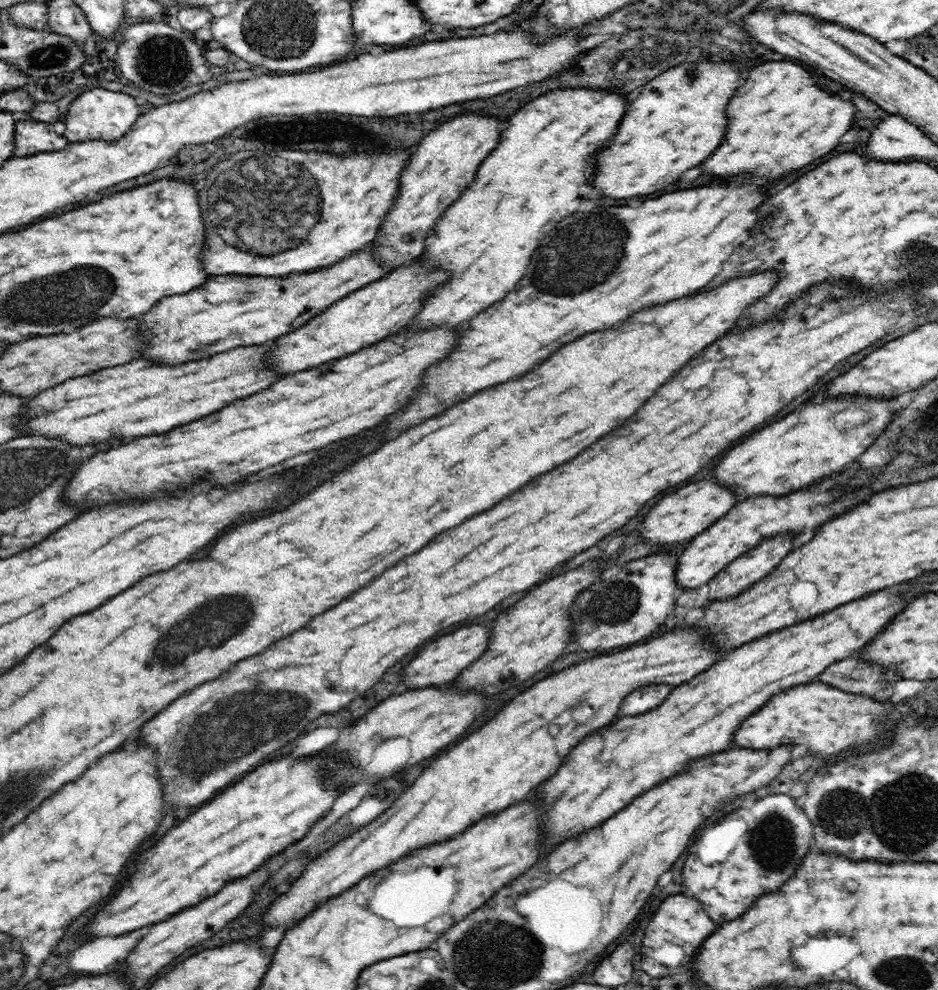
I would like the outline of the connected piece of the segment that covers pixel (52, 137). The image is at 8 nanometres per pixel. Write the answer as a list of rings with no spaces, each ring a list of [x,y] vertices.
[[[19,119],[16,124],[14,156],[32,156],[36,152],[52,152],[66,148],[66,138],[56,134],[52,124]]]

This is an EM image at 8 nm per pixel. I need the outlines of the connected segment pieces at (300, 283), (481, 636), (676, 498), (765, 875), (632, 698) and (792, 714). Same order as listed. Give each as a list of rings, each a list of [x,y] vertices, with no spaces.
[[[372,246],[366,250],[358,250],[356,254],[350,254],[336,263],[336,266],[328,266],[328,270],[316,270],[310,274],[288,274],[284,278],[252,278],[252,276],[210,276],[204,286],[198,286],[196,290],[188,294],[176,294],[172,298],[160,300],[150,312],[142,318],[142,330],[148,338],[148,348],[144,350],[144,356],[150,360],[160,360],[164,364],[184,364],[190,360],[202,360],[208,356],[214,356],[218,352],[226,352],[232,346],[250,346],[250,344],[264,344],[268,340],[276,340],[306,322],[310,322],[316,314],[324,312],[328,306],[332,306],[342,296],[348,296],[350,292],[366,287],[370,282],[380,280],[386,276],[388,270],[384,270],[372,254]]]
[[[470,626],[470,628],[460,628],[448,636],[438,638],[436,642],[430,642],[404,670],[404,682],[410,688],[424,688],[424,686],[436,686],[444,682],[452,682],[460,676],[460,672],[470,666],[484,650],[488,648],[490,642],[490,628],[488,626]]]
[[[700,480],[694,484],[688,484],[674,494],[664,496],[644,518],[644,528],[638,530],[648,542],[662,542],[662,544],[672,544],[672,542],[690,542],[697,534],[704,532],[713,522],[722,518],[734,504],[736,504],[736,494],[732,490],[720,486],[718,482],[712,480]]]
[[[772,794],[766,798],[754,800],[754,804],[746,808],[738,808],[736,812],[720,818],[716,824],[706,822],[698,833],[698,844],[690,846],[690,854],[684,866],[684,884],[688,890],[704,904],[704,910],[710,914],[714,922],[734,920],[750,908],[760,894],[778,890],[798,868],[806,853],[815,845],[813,826],[808,815],[796,806],[795,798],[788,794]]]
[[[668,684],[642,686],[642,688],[634,690],[632,694],[628,694],[628,698],[624,698],[622,712],[624,712],[626,716],[644,714],[644,712],[656,708],[660,702],[664,702],[666,696],[672,692],[672,688],[674,688],[674,686],[668,686]]]
[[[810,682],[796,688],[788,688],[784,694],[770,698],[752,718],[746,718],[734,734],[734,742],[744,748],[768,750],[780,744],[806,744],[812,754],[830,756],[848,748],[870,742],[880,734],[882,718],[892,710],[890,702],[870,700],[868,696],[842,692],[838,688],[828,688],[824,682]]]

